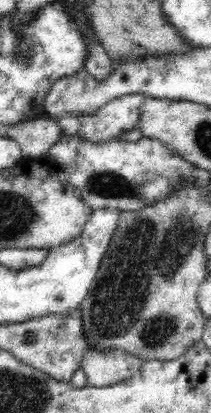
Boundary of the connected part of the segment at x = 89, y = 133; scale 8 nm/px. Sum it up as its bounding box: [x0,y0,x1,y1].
[57,93,144,143]

